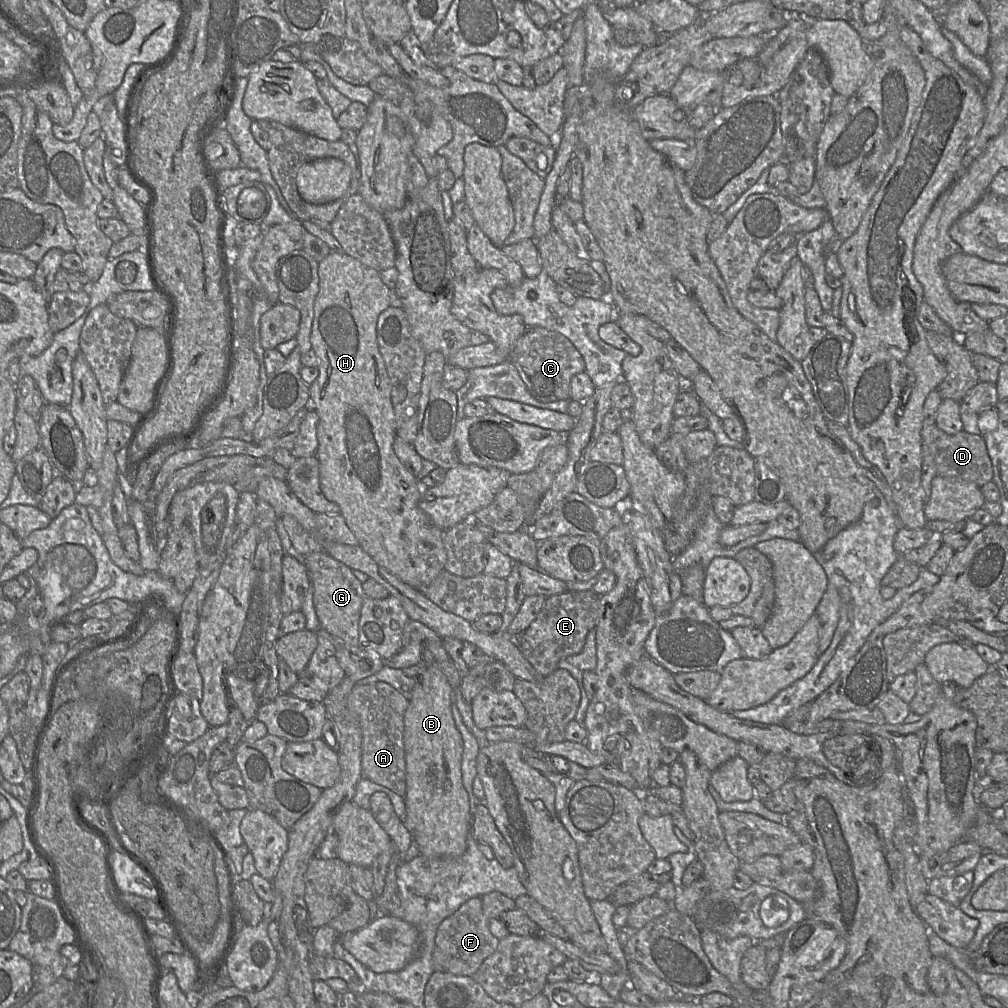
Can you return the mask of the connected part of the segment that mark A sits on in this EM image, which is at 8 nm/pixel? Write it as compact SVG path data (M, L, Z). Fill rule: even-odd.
M386 682L356 684L348 707L356 715L362 736L362 775L405 798L406 758L404 750L404 714L409 705L401 693Z

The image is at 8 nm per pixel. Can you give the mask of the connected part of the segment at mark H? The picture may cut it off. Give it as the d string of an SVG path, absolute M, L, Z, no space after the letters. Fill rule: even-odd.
M331 251L322 261L318 263L319 291L314 302L314 318L311 332L312 350L319 360L319 376L309 386L310 405L319 416L317 426L318 449L316 456L320 463L320 487L324 496L331 502L337 504L341 509L347 526L358 540L358 545L369 554L374 561L386 568L390 573L397 576L406 584L420 590L431 584L445 569L447 553L443 543L444 531L435 526L428 515L419 508L422 496L423 484L411 474L400 462L393 450L393 443L397 436L394 408L391 400L391 382L388 377L382 355L377 342L377 321L379 315L390 307L390 289L382 282L380 273L359 262L357 259L344 252Z

